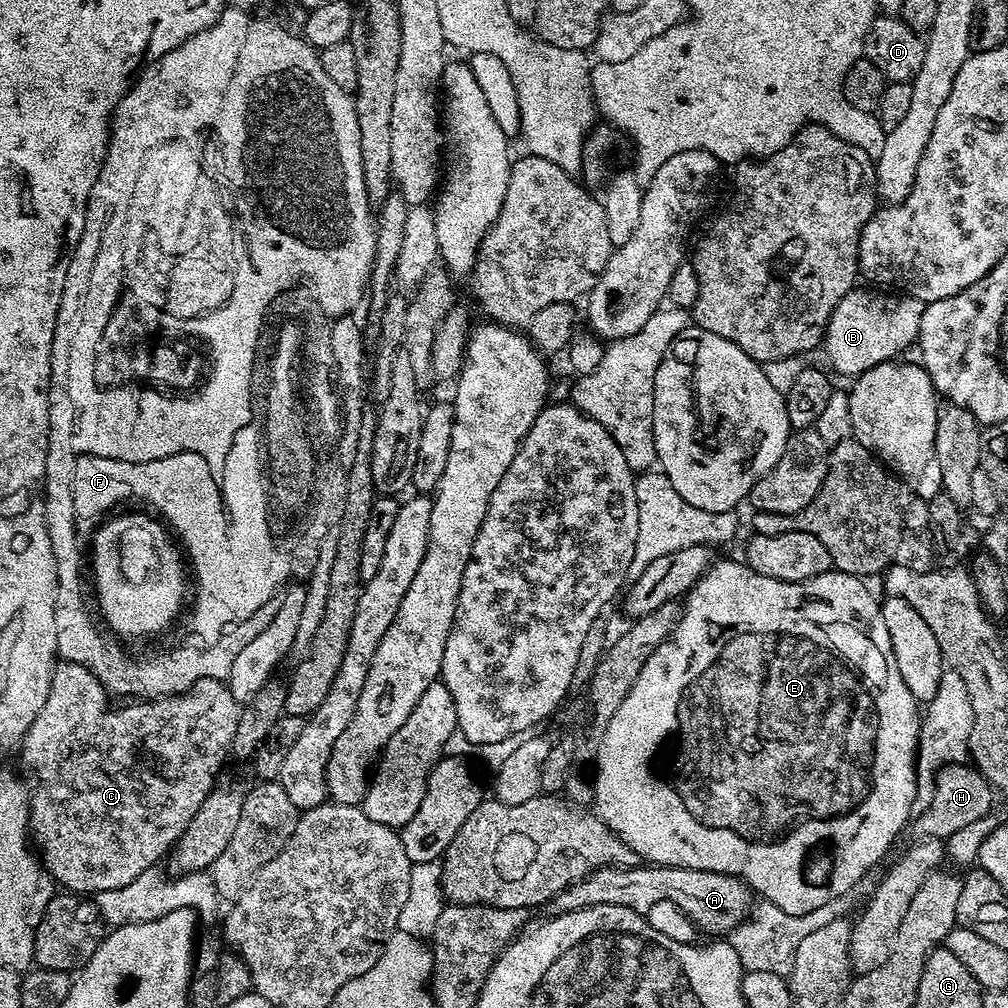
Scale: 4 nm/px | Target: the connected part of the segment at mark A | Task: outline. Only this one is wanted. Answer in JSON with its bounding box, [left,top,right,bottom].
[543,866,754,938]

